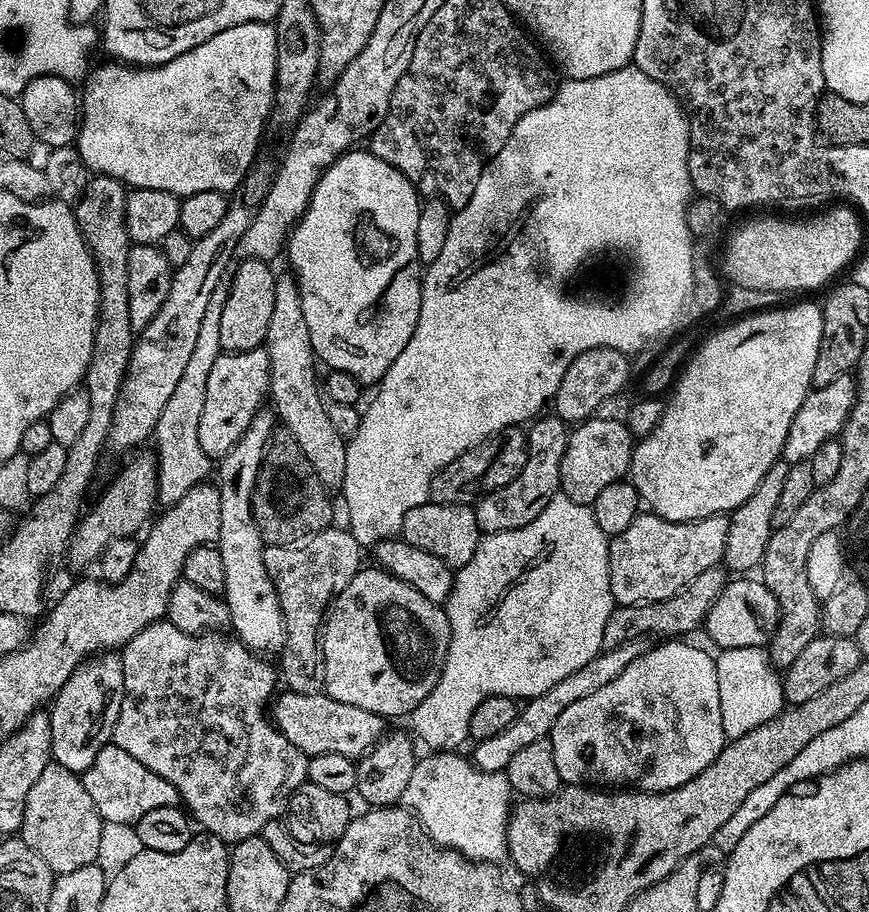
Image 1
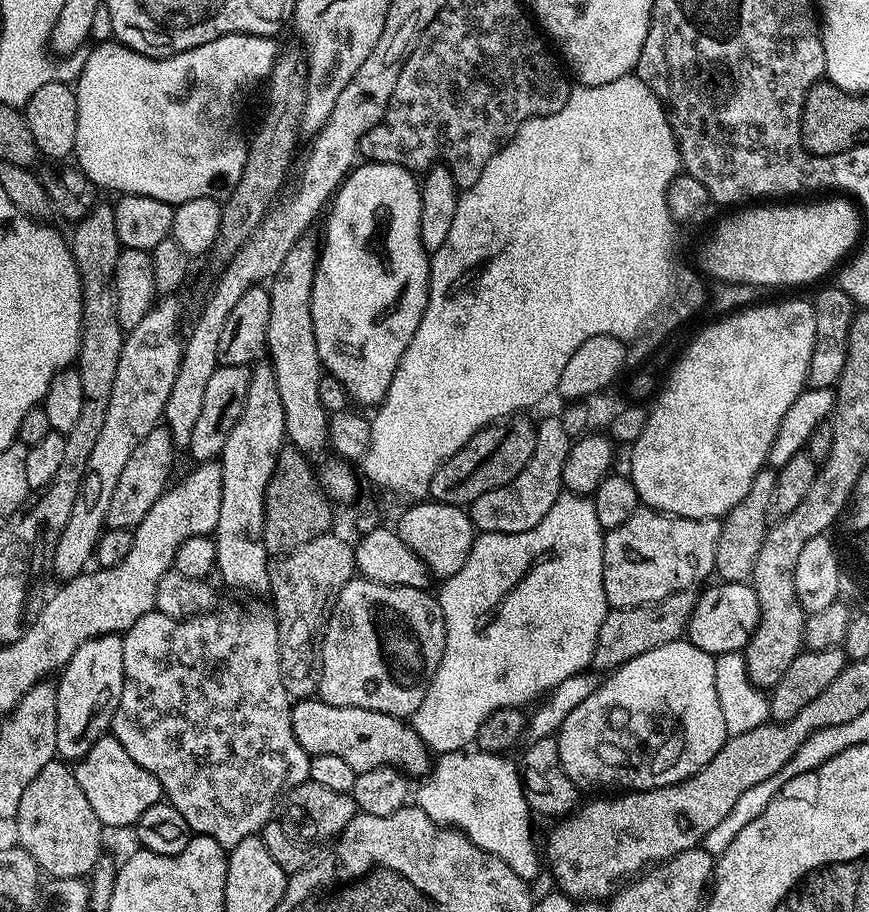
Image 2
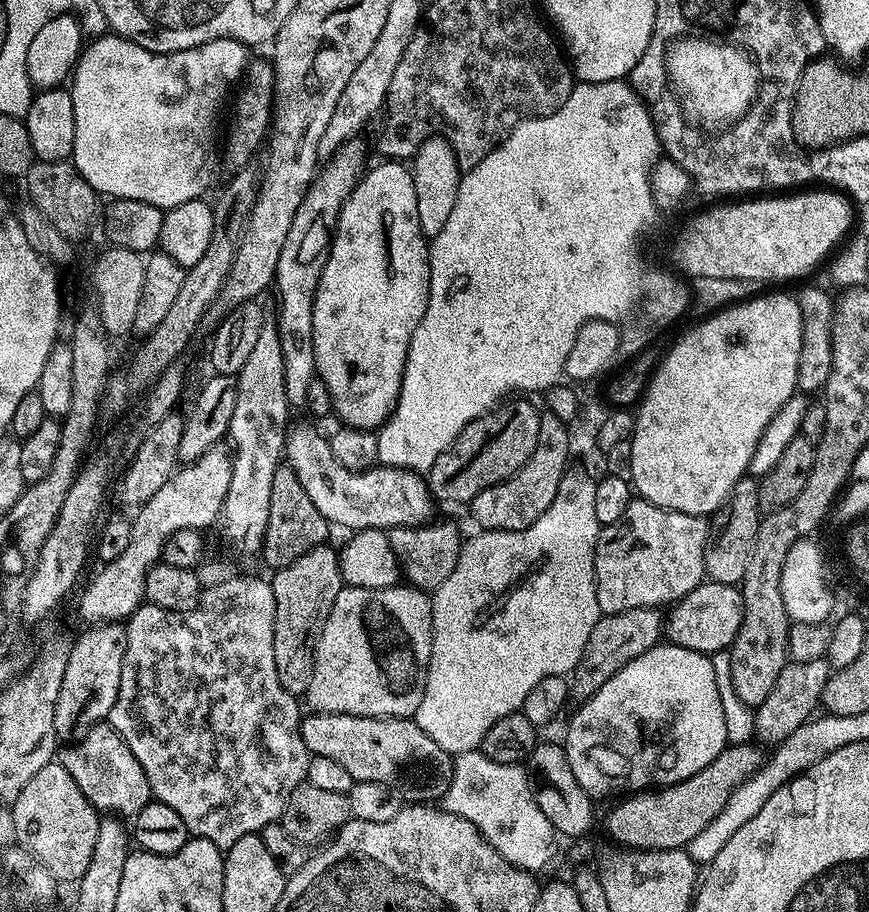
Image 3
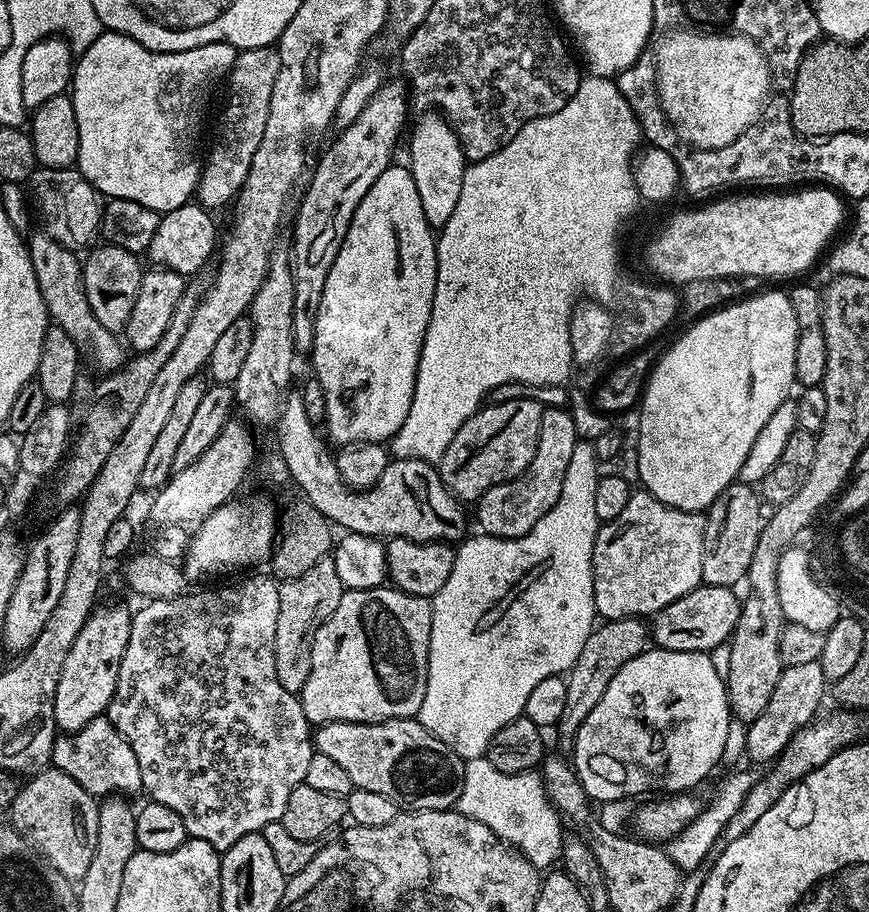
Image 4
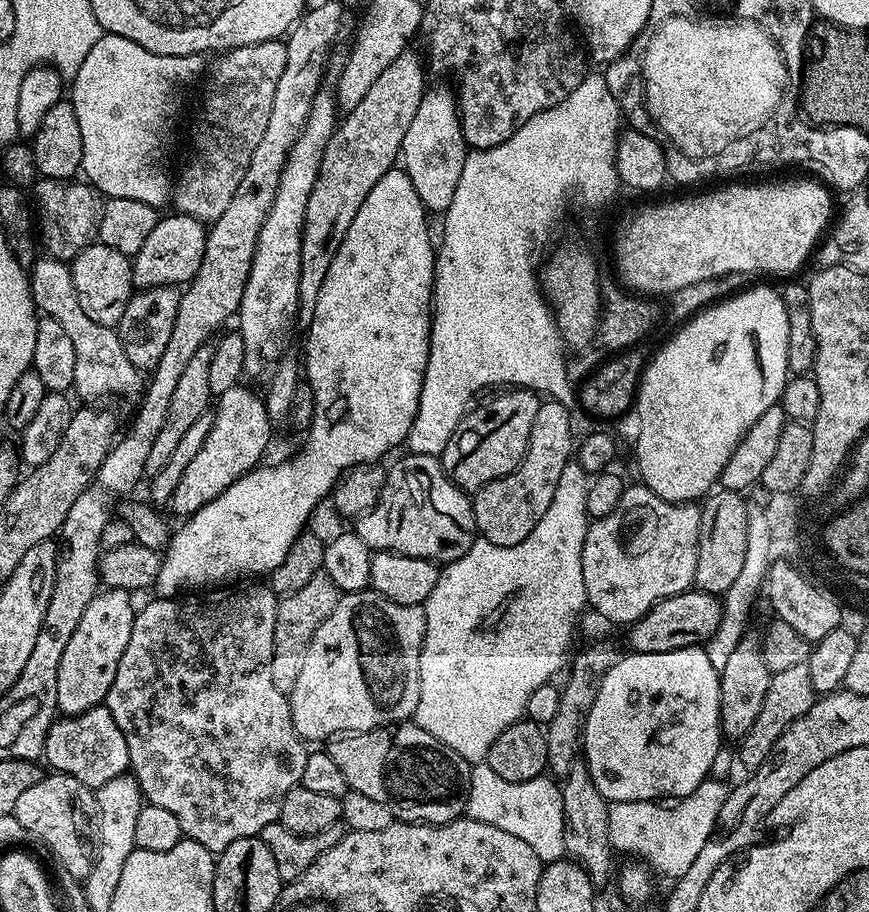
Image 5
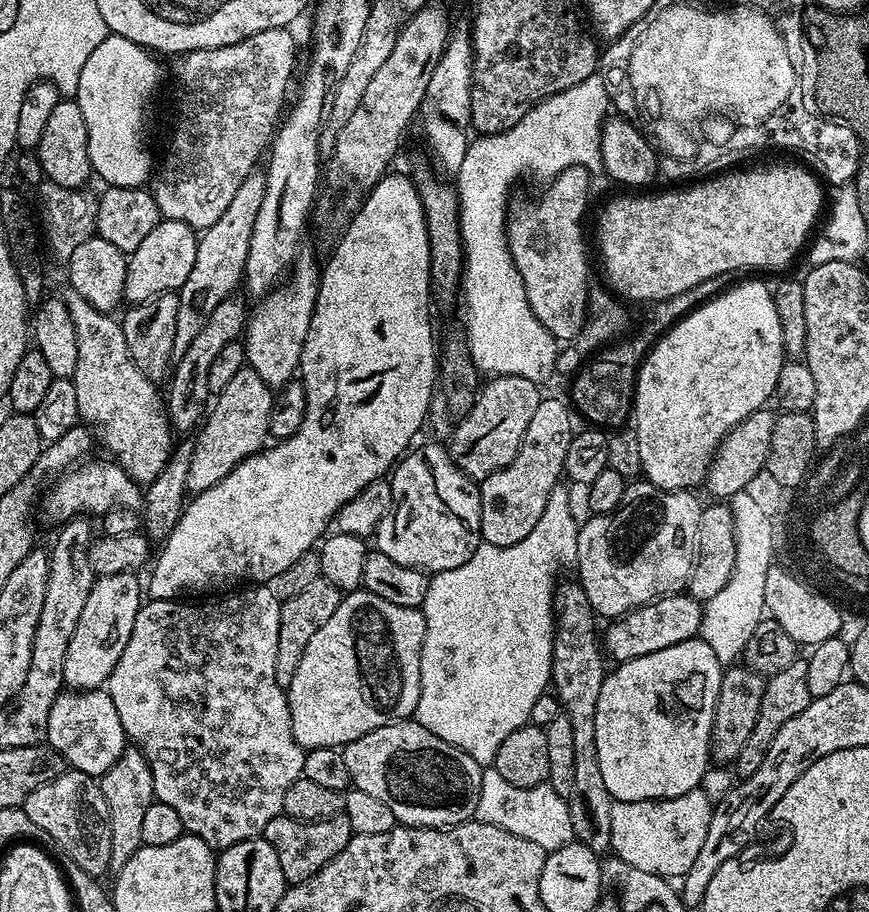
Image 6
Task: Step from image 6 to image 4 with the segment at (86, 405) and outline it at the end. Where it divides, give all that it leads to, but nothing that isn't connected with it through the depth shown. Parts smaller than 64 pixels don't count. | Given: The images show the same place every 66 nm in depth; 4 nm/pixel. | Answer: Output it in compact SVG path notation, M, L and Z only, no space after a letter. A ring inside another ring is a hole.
M47 234L34 237L32 244L30 240L28 257L32 259L34 278L38 278L38 290L44 299L44 305L48 308L51 323L66 330L66 334L70 334L81 353L87 359L89 356L101 368L101 373L107 374L123 368L126 363L125 349L117 333L106 330L106 326L102 326L102 322L98 322L98 318L94 318L90 310L90 302L84 293L81 257L73 249L64 248L58 241L52 240Z

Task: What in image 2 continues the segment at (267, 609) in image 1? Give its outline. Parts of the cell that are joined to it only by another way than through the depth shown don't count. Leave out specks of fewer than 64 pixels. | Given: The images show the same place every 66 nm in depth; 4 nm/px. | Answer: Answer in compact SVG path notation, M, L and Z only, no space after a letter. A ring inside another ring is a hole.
M257 363L251 374L244 409L218 457L222 470L222 510L218 510L218 526L214 533L215 571L240 592L264 594L268 592L270 563L264 545L264 495L286 437L282 398L278 395L278 382L274 382L271 363Z

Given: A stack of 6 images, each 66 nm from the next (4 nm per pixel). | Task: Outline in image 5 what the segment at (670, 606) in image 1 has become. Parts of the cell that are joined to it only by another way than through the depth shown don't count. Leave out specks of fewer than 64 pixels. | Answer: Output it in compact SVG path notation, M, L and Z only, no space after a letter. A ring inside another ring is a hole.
M600 640L597 644L592 644L584 649L580 657L571 663L573 668L572 677L565 684L562 684L562 691L557 702L556 713L544 728L546 738L546 754L548 755L547 771L553 777L563 778L570 774L572 763L577 760L578 753L582 748L582 729L584 718L588 707L592 704L592 699L596 696L596 686L598 674L610 670L619 662L622 655L621 649L618 650L608 640Z

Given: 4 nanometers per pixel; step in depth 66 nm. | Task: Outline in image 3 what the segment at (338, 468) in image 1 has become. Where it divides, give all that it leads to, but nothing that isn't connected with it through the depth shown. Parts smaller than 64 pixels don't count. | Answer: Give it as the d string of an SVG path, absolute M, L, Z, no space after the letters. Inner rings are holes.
M353 138L319 169L314 183L304 195L304 201L294 214L282 254L278 258L274 292L280 295L280 317L274 323L280 333L282 358L286 370L286 398L289 405L308 403L310 382L317 379L314 362L314 298L322 270L332 249L332 237L340 221L344 204L366 172L363 139Z

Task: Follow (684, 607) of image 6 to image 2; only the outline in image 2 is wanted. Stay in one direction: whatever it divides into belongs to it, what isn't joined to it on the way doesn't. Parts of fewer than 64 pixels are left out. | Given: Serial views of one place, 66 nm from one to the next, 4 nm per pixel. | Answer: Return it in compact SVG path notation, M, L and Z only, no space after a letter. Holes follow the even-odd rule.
M716 582L713 588L706 589L704 593L701 591L697 595L686 638L691 644L698 646L698 650L706 650L714 657L727 652L743 653L759 621L758 594L751 583Z

